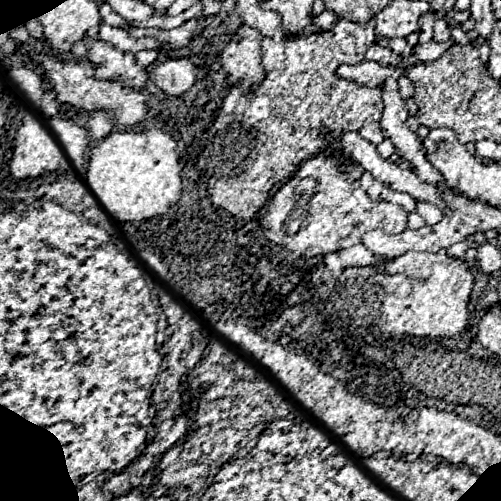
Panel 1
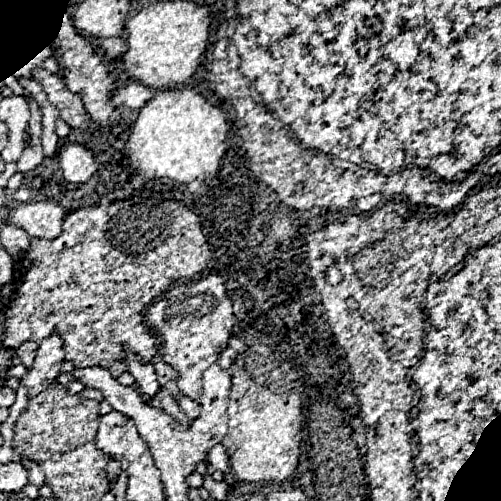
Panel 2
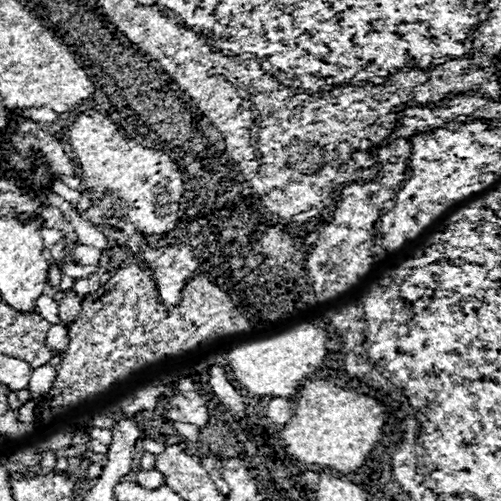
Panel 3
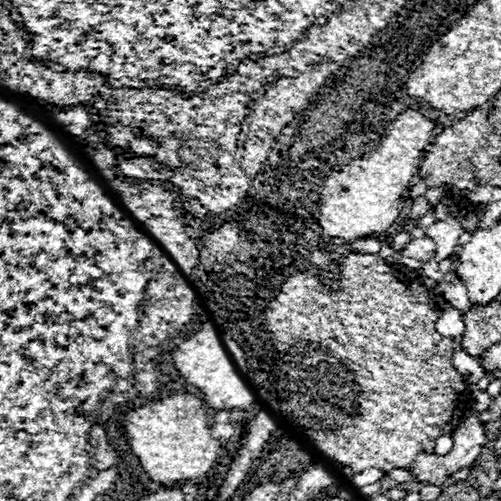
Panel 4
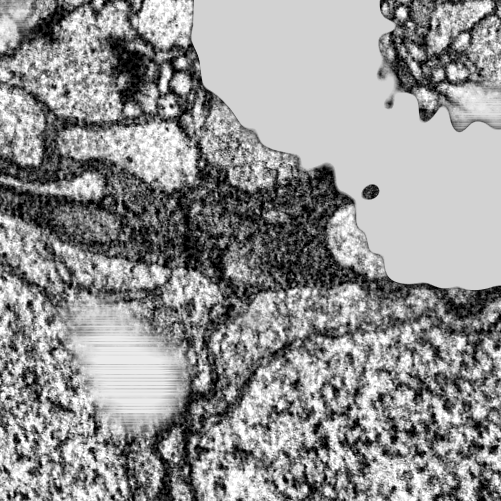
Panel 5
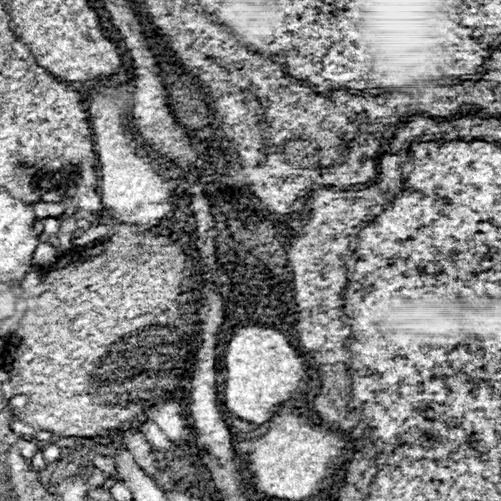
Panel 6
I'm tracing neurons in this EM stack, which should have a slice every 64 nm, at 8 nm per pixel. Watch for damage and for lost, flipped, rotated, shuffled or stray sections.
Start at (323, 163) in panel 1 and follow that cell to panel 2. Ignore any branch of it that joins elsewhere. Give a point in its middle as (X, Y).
(193, 321)

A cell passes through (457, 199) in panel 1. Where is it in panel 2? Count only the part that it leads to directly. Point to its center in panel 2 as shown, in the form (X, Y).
(177, 452)

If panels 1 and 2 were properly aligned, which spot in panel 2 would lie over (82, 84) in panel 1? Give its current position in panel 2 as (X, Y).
(93, 73)

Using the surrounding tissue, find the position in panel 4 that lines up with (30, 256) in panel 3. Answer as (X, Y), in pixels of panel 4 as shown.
(474, 245)

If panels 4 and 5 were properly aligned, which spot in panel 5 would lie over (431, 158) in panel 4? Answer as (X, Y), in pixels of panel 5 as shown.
(91, 115)

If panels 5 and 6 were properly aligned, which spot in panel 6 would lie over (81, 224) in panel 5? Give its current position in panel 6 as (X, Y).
(185, 91)

